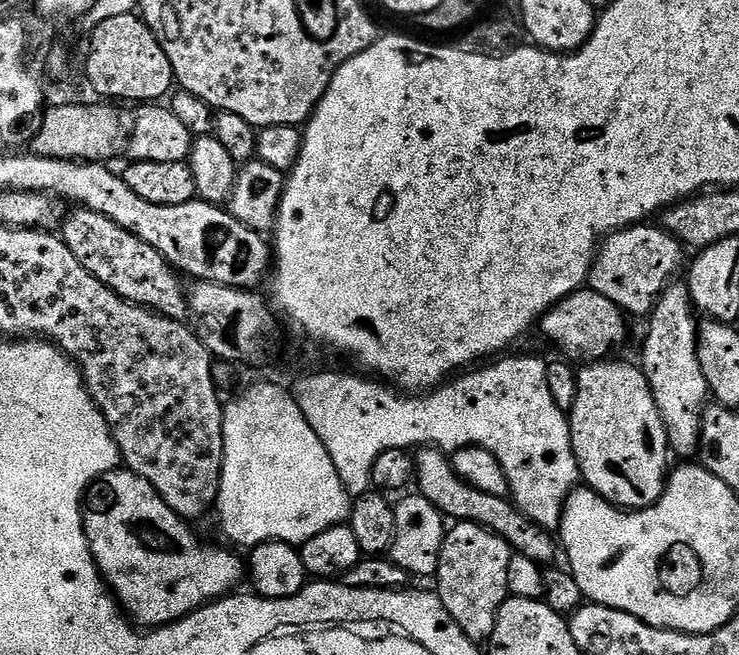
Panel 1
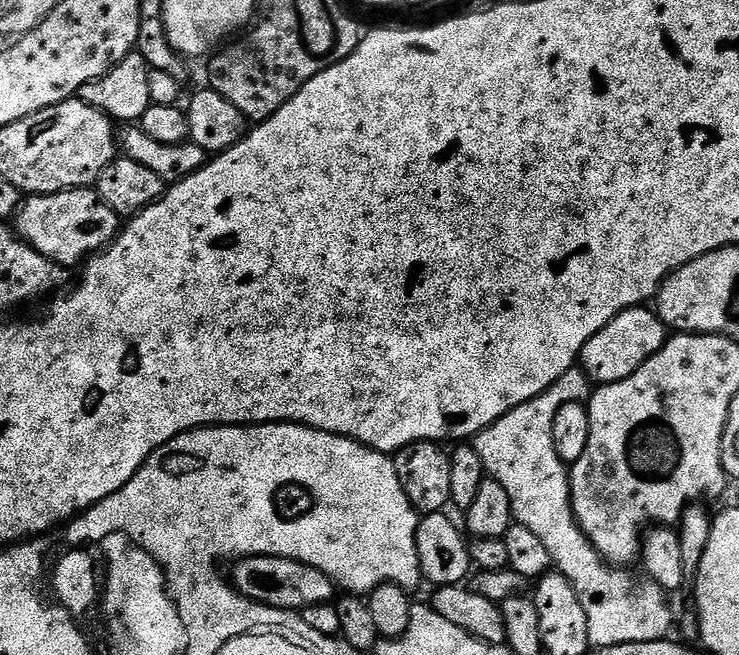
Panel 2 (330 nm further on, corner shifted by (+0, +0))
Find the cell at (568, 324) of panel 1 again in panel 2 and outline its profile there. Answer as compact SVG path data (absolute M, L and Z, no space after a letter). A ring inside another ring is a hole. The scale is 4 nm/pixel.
M648 306L625 308L606 327L598 330L590 342L586 342L580 351L582 368L584 364L593 385L613 384L637 372L655 352L663 348L665 339L666 325L653 309L651 312Z

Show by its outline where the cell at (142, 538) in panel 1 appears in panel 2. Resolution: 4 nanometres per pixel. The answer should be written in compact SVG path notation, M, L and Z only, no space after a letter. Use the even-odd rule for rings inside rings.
M246 556L235 568L234 584L240 595L245 600L255 600L256 603L266 604L269 608L303 610L313 608L315 604L327 604L333 599L332 577L311 568L309 564L300 564L296 560L287 560L281 556Z

